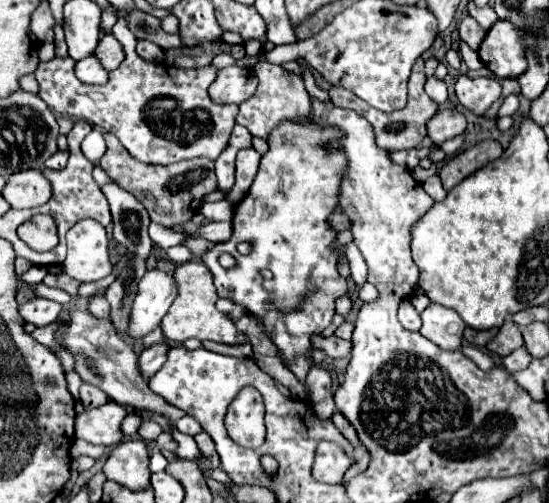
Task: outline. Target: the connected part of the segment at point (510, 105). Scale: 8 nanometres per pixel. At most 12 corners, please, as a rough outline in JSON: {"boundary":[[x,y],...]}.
{"boundary":[[509,95],[499,109],[499,117],[519,109],[519,97]]}

